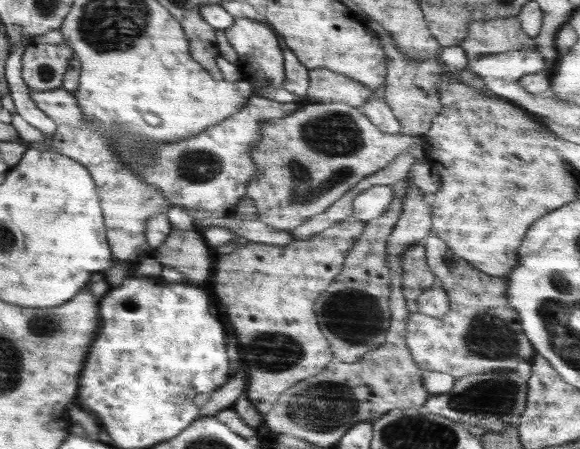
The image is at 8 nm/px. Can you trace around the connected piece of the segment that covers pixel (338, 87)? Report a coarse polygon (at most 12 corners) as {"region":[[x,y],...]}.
{"region":[[326,68],[309,70],[306,99],[360,108],[372,89]]}

